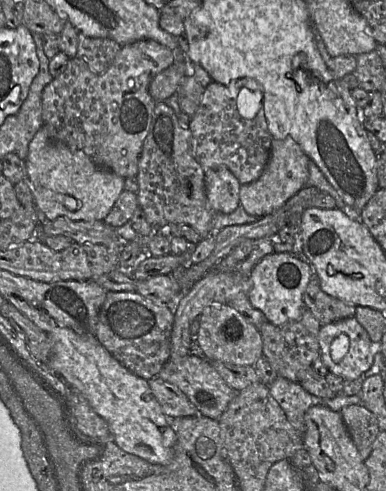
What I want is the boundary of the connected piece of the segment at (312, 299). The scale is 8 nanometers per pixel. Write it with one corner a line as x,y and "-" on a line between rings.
313,276
303,295
304,307
308,308
321,326
355,317
356,307
326,294

